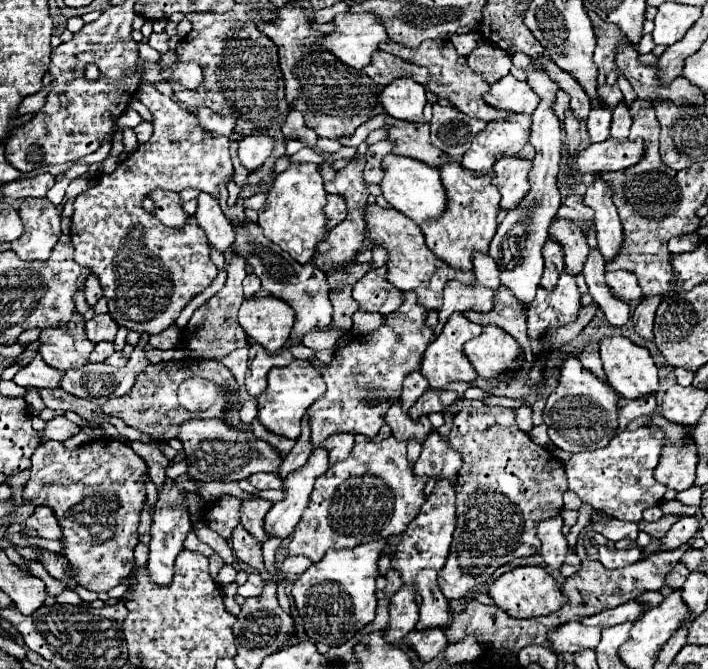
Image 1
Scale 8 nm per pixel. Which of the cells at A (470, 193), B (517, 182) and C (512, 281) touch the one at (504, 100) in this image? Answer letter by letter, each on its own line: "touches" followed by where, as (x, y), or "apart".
A: apart
B: apart
C: touches (536, 93)

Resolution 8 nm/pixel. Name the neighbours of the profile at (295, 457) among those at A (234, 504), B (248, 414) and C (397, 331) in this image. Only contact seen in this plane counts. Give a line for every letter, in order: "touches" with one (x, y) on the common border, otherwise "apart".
A: apart
B: apart
C: touches (309, 430)

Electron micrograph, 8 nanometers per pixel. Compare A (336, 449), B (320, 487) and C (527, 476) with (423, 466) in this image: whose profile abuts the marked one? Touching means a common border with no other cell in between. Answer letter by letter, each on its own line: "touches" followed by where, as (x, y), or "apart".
A: apart
B: touches (417, 476)
C: touches (460, 457)

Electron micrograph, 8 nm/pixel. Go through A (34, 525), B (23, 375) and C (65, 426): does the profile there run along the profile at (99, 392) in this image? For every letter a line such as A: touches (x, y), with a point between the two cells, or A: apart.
A: apart
B: touches (60, 379)
C: apart

